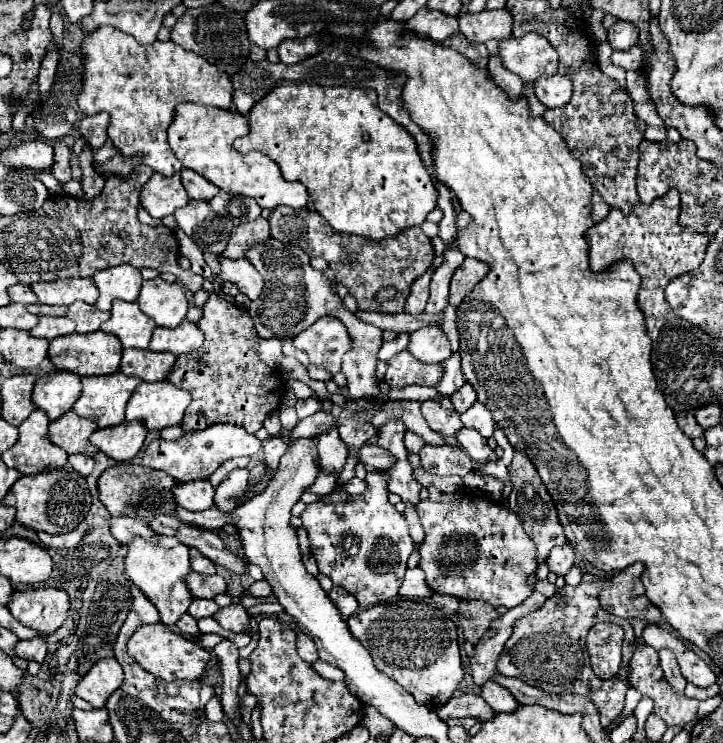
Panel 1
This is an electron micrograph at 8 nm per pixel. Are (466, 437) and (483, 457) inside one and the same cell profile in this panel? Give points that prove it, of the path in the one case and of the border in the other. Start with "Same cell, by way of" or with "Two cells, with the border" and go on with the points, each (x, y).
Same cell, by way of (473, 448)

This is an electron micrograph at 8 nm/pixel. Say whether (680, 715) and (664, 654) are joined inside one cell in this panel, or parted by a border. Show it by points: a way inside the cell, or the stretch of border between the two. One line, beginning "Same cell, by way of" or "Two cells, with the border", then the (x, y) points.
Two cells, with the border (658, 650), (659, 661), (661, 667), (663, 668), (664, 676), (667, 678), (668, 684), (671, 684), (671, 687), (675, 689), (676, 692), (684, 692)

